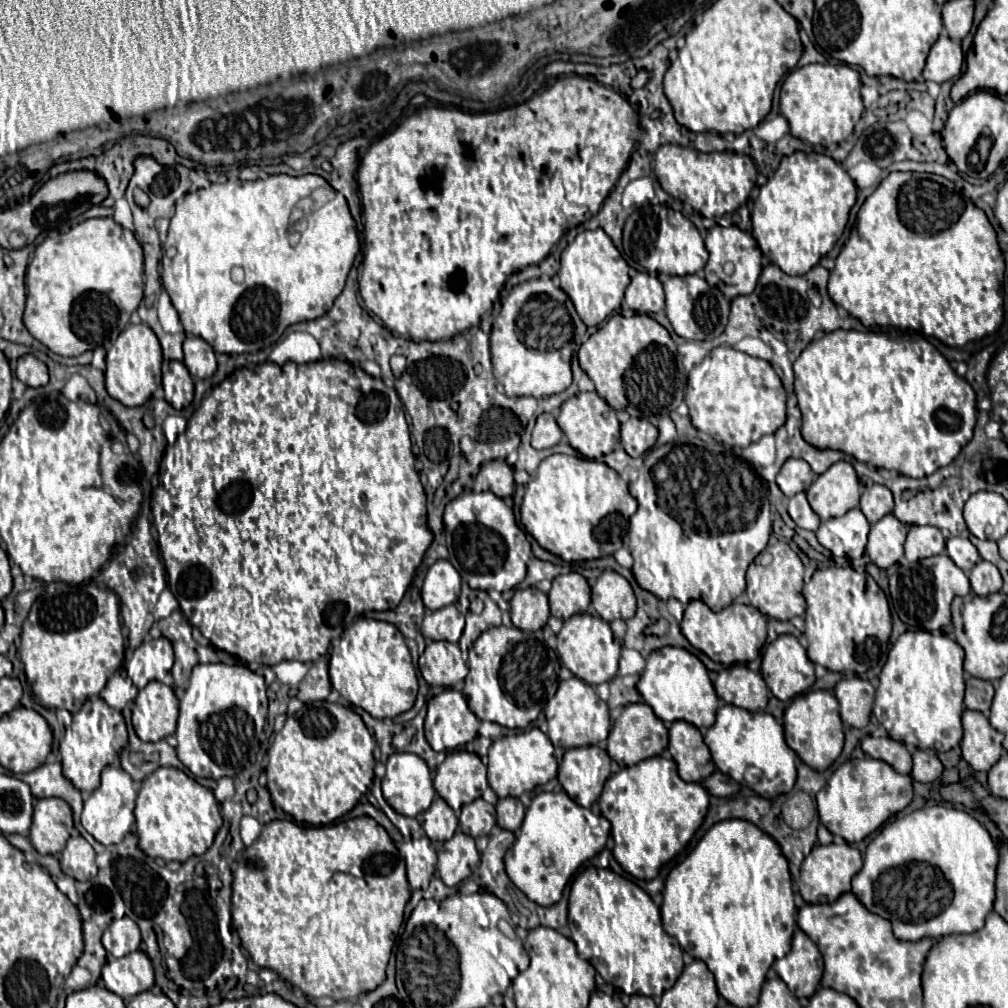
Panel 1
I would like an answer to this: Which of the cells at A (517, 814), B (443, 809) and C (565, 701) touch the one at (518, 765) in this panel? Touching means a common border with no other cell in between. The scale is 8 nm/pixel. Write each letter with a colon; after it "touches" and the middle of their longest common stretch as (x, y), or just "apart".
A: touches (508, 797)
B: apart
C: touches (550, 739)

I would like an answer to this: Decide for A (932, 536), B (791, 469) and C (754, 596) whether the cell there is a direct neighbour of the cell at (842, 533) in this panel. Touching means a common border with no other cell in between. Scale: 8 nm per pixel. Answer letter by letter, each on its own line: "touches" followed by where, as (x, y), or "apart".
A: apart
B: apart
C: apart

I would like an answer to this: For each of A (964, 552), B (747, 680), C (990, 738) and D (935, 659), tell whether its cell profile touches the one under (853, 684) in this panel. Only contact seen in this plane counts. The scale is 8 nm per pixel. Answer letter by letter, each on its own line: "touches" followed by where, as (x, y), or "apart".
A: apart
B: apart
C: apart
D: touches (874, 701)

